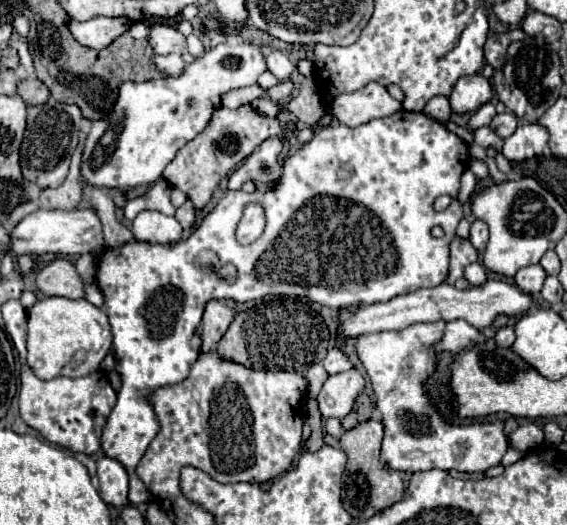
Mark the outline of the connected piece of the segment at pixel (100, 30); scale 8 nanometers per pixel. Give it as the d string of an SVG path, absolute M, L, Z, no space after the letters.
M73 18L67 20L67 28L73 34L73 38L89 48L101 50L109 46L119 34L129 30L127 18L93 18L87 22L77 22Z

